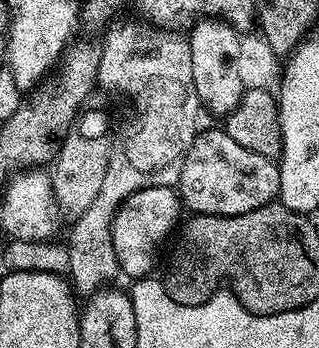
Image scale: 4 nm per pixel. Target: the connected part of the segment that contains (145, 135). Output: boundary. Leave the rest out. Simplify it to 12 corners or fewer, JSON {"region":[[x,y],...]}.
{"region":[[114,25],[98,85],[130,114],[66,265],[79,298],[120,270],[114,213],[177,186],[199,132],[185,36]]}

